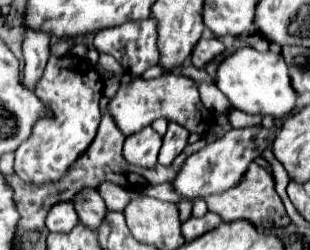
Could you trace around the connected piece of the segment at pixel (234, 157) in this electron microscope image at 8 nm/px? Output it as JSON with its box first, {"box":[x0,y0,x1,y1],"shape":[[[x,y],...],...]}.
{"box":[171,125,277,199],"shape":[[[261,125],[257,127],[245,127],[245,129],[231,129],[229,133],[225,133],[221,139],[205,145],[201,151],[193,153],[181,167],[181,171],[177,173],[177,177],[173,179],[171,187],[177,195],[181,195],[181,199],[205,198],[211,194],[220,194],[227,191],[229,187],[233,187],[243,175],[245,169],[249,167],[249,163],[255,157],[261,157],[261,153],[271,147],[273,137],[277,135],[277,129],[265,129]]]}

